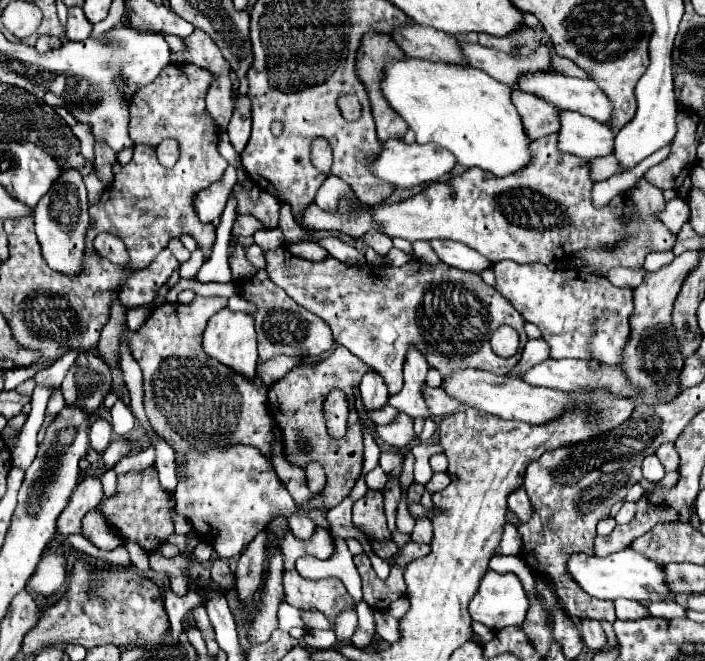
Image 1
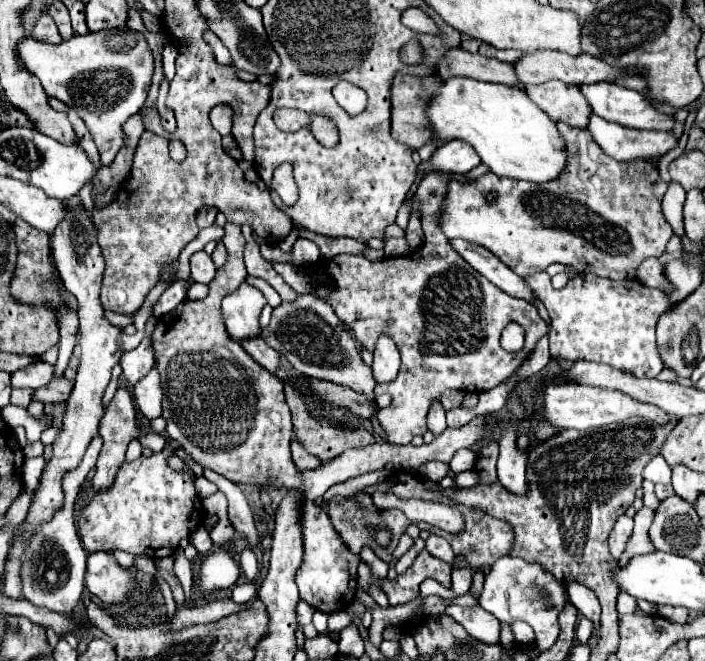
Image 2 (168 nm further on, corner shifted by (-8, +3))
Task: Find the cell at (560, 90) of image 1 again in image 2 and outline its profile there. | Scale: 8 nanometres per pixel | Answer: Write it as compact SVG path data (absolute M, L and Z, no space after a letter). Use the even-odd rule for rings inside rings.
M600 83L600 85L582 85L580 87L584 97L588 99L588 103L594 109L594 115L606 119L606 121L614 121L620 123L624 127L632 127L632 129L666 129L670 131L674 127L674 117L672 115L664 115L660 111L656 111L652 107L652 103L638 91L634 89L626 89L614 83Z

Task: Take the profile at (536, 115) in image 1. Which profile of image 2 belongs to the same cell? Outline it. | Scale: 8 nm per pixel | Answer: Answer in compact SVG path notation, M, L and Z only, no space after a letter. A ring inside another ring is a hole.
M554 79L542 85L528 85L526 93L552 121L564 121L566 125L586 129L592 107L578 85Z

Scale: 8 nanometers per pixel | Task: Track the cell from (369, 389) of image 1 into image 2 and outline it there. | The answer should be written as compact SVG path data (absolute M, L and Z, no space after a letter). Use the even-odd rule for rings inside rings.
M382 335L374 345L374 377L378 383L390 383L400 369L400 353L392 337Z

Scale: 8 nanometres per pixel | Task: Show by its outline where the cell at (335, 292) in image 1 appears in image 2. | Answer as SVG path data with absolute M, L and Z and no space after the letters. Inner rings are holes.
M432 171L432 173L428 173L428 175L420 181L418 191L416 191L416 195L412 197L412 203L416 203L416 201L422 203L424 243L422 243L422 247L420 247L420 255L418 255L418 251L412 251L412 253L408 253L408 255L404 255L404 257L392 257L392 259L382 259L382 261L370 261L370 259L366 259L364 255L340 254L332 258L332 261L330 261L330 269L328 269L328 261L326 263L327 267L322 267L324 273L332 278L332 283L336 287L334 295L330 295L328 303L334 307L336 315L344 321L344 325L346 325L350 331L360 331L360 329L382 329L382 333L392 335L394 341L396 341L396 345L400 345L402 365L400 365L400 373L398 373L396 381L392 381L392 383L388 383L388 385L376 385L376 389L374 389L374 393L390 393L390 395L392 395L392 403L390 403L390 407L378 411L378 419L380 419L380 425L386 429L386 433L388 433L388 437L390 437L390 443L396 443L396 445L408 445L408 443L412 441L412 437L416 437L416 435L424 435L424 433L428 431L428 427L426 427L426 415L428 415L428 409L430 409L430 405L432 405L434 401L440 399L440 395L442 395L446 389L462 389L462 391L466 391L466 393L474 393L474 391L480 393L480 391L488 391L488 389L500 385L504 379L508 379L508 377L518 369L518 365L522 363L522 359L526 357L526 353L532 351L534 345L536 345L536 341L548 331L548 329L546 329L546 323L540 319L540 315L538 315L538 311L536 311L534 305L528 305L526 301L508 297L504 291L496 289L486 277L482 277L478 271L474 271L474 269L472 269L472 267L470 267L470 265L468 265L468 263L466 263L466 261L452 249L450 239L448 239L448 237L442 233L442 229L440 229L440 215L442 215L440 209L444 209L444 197L446 197L444 193L448 193L448 183L450 183L450 175L444 175L444 173L440 173L440 171ZM514 321L516 321L518 325L522 325L524 331L526 331L526 345L524 345L524 351L518 351L516 355L512 355L512 353L508 353L508 351L504 351L504 349L500 347L500 335L502 335L504 327L506 327L508 323L514 323Z

